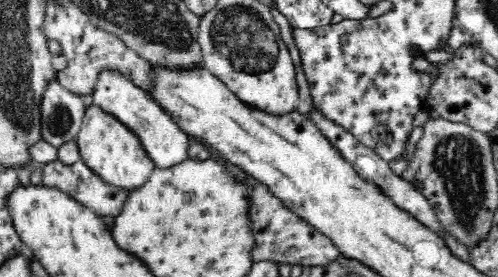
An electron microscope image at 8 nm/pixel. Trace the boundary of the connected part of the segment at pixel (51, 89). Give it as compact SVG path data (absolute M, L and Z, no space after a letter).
M55 79L48 83L42 98L42 138L59 147L76 140L86 106L81 95L68 92Z

